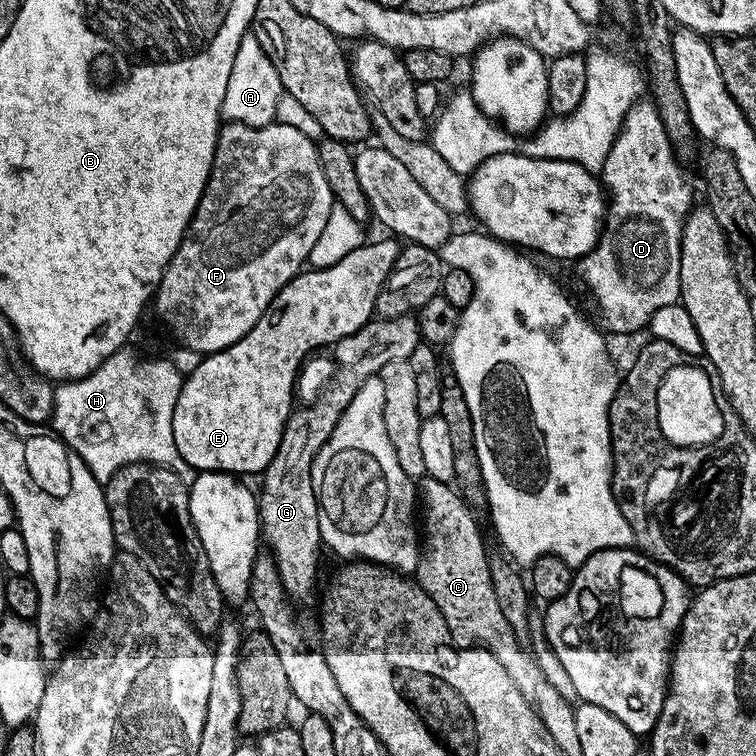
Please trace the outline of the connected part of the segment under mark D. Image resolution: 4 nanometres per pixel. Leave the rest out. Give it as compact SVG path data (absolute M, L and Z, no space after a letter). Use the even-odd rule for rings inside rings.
M644 98L632 105L632 109L624 115L624 124L620 128L620 133L616 135L616 141L612 143L610 154L606 158L602 169L602 183L606 189L606 215L604 217L604 227L600 233L600 241L586 255L581 256L578 261L580 267L580 280L588 287L588 292L592 295L592 300L596 303L596 308L600 311L600 316L604 319L603 327L609 333L612 332L636 332L639 328L647 329L652 323L652 316L662 310L662 306L670 306L677 303L680 298L680 259L682 258L682 230L684 229L684 217L688 215L693 207L692 192L688 189L688 180L684 177L684 172L680 169L680 164L676 161L674 141L668 137L666 126L662 124L662 118L656 112L656 106L651 99Z

